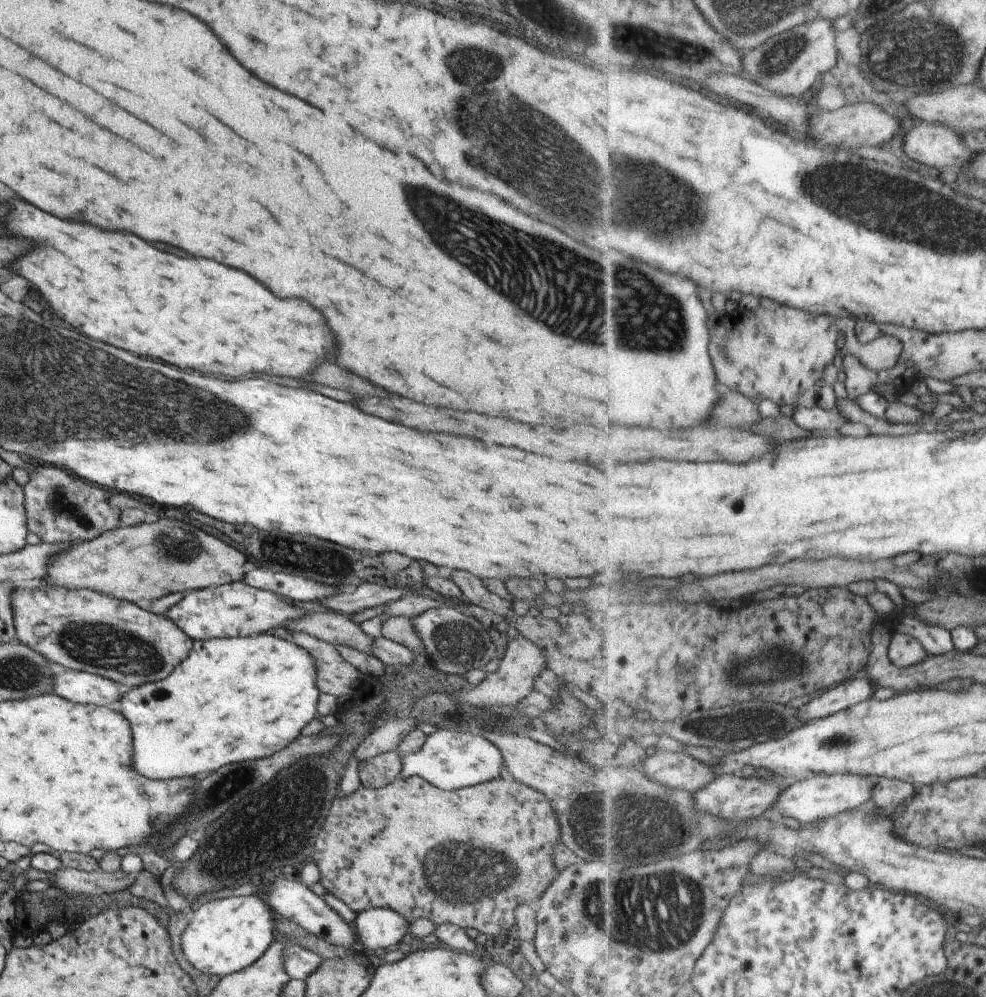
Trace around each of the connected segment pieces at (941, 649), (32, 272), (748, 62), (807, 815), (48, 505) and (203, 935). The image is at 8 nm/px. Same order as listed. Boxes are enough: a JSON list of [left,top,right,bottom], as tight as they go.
[[896,616,956,655],[5,200,335,381],[745,19,837,97],[767,773,878,824],[23,466,121,544],[181,893,276,977]]

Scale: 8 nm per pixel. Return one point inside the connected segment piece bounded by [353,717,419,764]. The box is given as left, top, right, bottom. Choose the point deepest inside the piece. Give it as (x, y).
(384, 738)

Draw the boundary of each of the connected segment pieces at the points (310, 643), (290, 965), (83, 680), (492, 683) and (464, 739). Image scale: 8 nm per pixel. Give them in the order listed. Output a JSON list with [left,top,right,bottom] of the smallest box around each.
[[270,627,359,696],[283,944,325,981],[51,671,123,707],[455,636,547,707],[399,729,504,791]]

